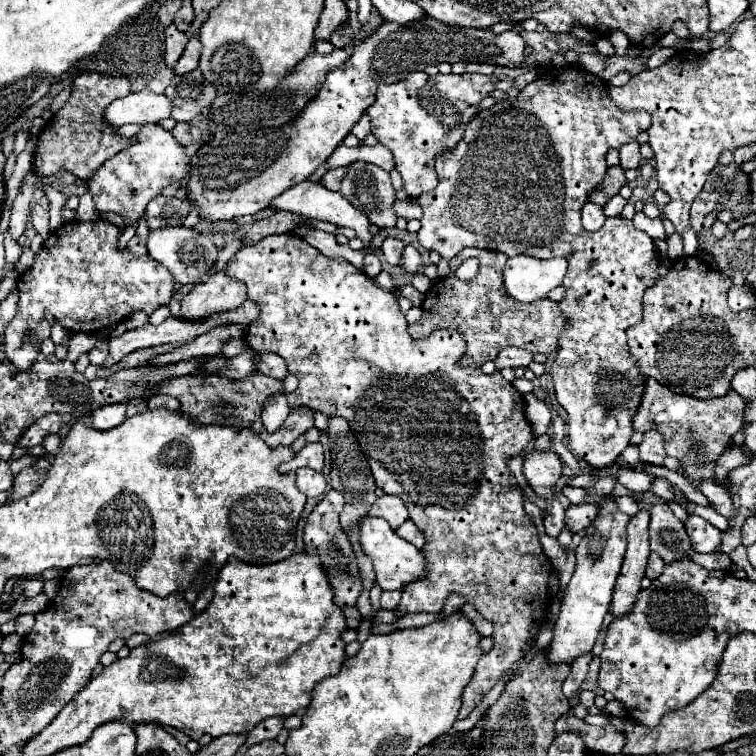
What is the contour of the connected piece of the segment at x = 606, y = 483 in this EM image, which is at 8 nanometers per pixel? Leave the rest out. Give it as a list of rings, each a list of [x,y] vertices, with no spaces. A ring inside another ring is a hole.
[[[603,477],[603,479],[597,479],[597,495],[601,497],[609,497],[613,493],[613,487],[615,487],[615,477]]]

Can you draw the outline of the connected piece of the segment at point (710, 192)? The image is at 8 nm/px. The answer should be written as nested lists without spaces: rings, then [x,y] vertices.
[[[737,163],[715,165],[707,175],[701,193],[691,205],[691,229],[699,233],[703,229],[703,219],[709,213],[719,213],[723,209],[733,209],[741,205],[751,193],[751,179]]]

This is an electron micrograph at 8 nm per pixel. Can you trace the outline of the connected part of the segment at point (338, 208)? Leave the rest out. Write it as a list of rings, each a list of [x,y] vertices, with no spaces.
[[[303,181],[287,191],[283,191],[279,197],[275,197],[275,205],[271,207],[277,207],[277,209],[283,209],[283,211],[291,211],[291,213],[299,213],[303,217],[309,217],[309,219],[317,219],[317,221],[327,221],[327,223],[333,223],[337,227],[349,227],[357,233],[357,237],[365,243],[365,247],[373,247],[373,237],[375,233],[371,231],[371,223],[367,219],[365,213],[361,213],[359,209],[355,209],[347,199],[343,199],[339,193],[335,191],[329,191],[325,189],[321,183],[311,183],[311,181]]]

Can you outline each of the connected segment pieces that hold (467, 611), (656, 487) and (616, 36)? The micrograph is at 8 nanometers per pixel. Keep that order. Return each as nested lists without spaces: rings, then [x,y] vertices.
[[[466,603],[461,608],[462,614],[467,616],[476,629],[485,637],[492,637],[493,635],[493,625],[487,621],[482,615],[469,603]]]
[[[655,477],[653,485],[651,485],[651,493],[655,493],[657,497],[661,497],[663,501],[673,501],[673,493],[671,493],[671,483],[667,479]]]
[[[613,31],[613,33],[609,35],[609,41],[611,41],[613,47],[615,47],[615,55],[629,57],[629,39],[625,33],[621,33],[621,31]]]

